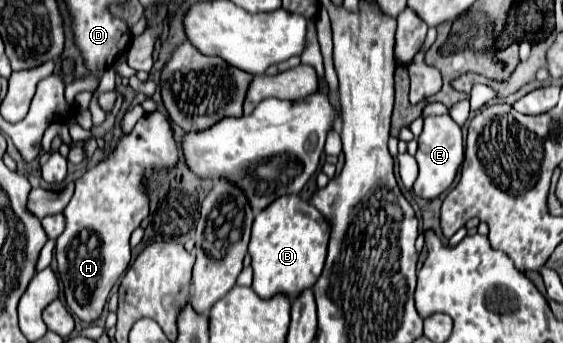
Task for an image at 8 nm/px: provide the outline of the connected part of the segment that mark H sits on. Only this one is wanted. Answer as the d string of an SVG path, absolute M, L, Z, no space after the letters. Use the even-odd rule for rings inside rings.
M149 113L137 121L133 131L119 141L109 157L75 181L75 193L63 209L65 231L57 237L55 259L67 307L83 323L93 323L101 317L111 287L129 267L129 237L149 215L145 173L149 169L169 169L175 163L177 143L169 119L161 113Z

